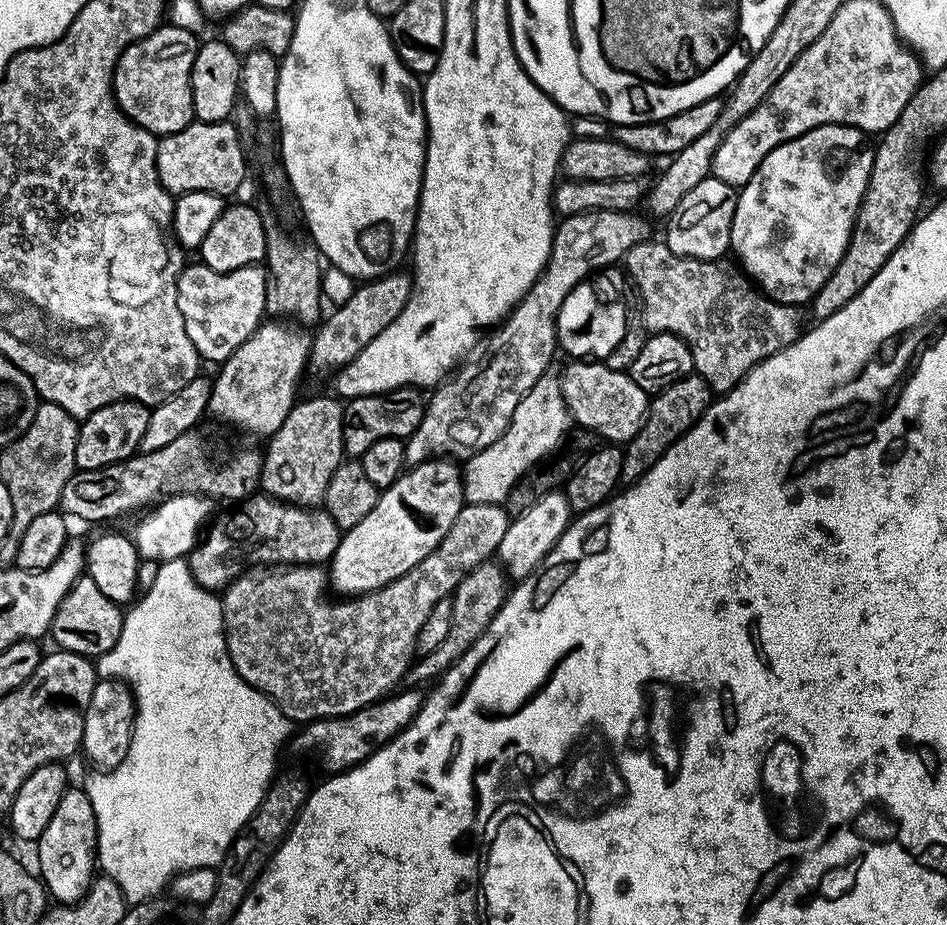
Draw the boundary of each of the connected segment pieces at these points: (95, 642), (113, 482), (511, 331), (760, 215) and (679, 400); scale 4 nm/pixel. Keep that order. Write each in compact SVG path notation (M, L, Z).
M86 574L81 575L79 580L74 582L72 589L62 598L58 610L54 614L54 622L50 629L50 637L57 649L82 654L89 658L95 658L106 654L110 646L118 640L118 634L122 630L124 612L121 605L115 604L102 590L98 590L94 578Z
M197 426L184 432L174 438L170 446L162 446L162 450L133 454L127 460L98 470L78 470L68 479L66 486L62 486L59 511L68 518L77 516L80 520L112 520L123 512L132 512L140 507L143 509L177 490L195 492L197 496L206 496L213 501L239 502L253 495L260 483L260 471L264 465L261 449L236 436L227 440L218 429L204 427Z
M588 211L565 216L556 224L556 233L552 235L550 258L532 289L521 298L505 320L501 320L499 325L493 327L487 334L481 335L459 367L447 379L436 385L427 401L422 422L418 422L418 430L414 430L414 434L404 440L405 465L421 464L437 458L467 458L502 438L504 431L511 424L515 407L522 401L526 392L538 382L538 378L542 378L545 372L553 367L552 355L557 355L558 352L556 315L570 290L574 290L574 286L578 286L583 280L587 280L592 273L623 261L625 254L634 246L638 246L638 242L649 239L647 224L649 221L643 215L642 217L636 215L635 211Z
M827 124L821 128L810 130L766 154L758 166L758 170L750 178L750 182L739 189L736 197L736 213L732 223L731 251L736 251L735 259L742 265L743 271L758 285L765 296L770 296L779 304L795 304L804 306L811 301L812 297L822 290L826 278L834 274L838 262L842 260L842 254L846 252L846 246L850 240L852 227L856 221L856 215L860 209L862 198L866 194L866 182L870 178L870 166L872 165L873 145L868 145L869 137L861 132L859 128L848 128L845 124Z
M698 375L683 376L661 392L655 393L648 401L648 416L634 438L623 445L621 481L625 485L635 484L645 476L666 454L666 450L679 436L684 436L698 422L698 418L712 403L714 393L705 380Z

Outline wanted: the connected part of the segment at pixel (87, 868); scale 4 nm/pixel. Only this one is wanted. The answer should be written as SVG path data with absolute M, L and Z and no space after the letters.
M69 786L64 789L58 808L54 810L54 818L46 822L46 830L42 830L34 848L36 848L36 860L40 863L38 876L47 895L60 906L77 904L87 892L98 868L96 819L88 793L83 787Z

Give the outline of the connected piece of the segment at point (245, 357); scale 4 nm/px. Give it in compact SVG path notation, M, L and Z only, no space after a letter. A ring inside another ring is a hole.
M264 322L259 328L230 354L220 365L220 373L212 380L212 393L208 403L208 412L218 419L233 424L236 428L245 428L248 432L257 432L261 438L270 437L286 422L292 405L297 403L296 387L300 384L300 375L305 375L308 352L312 349L312 336L309 329L296 322Z

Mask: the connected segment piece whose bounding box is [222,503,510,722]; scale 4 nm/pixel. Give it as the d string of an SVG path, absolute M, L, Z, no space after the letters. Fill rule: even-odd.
M465 503L458 514L458 518L454 518L454 526L450 526L450 530L446 530L446 538L442 538L442 542L438 542L438 546L433 552L426 554L426 558L422 558L422 562L418 562L418 566L414 566L406 574L402 574L396 580L390 581L389 584L382 586L376 592L365 592L363 596L336 598L336 601L327 600L324 597L324 588L326 592L330 580L325 569L315 564L257 566L248 569L247 572L237 576L222 592L224 637L230 654L230 662L234 662L238 674L244 681L258 689L262 695L269 696L278 706L278 710L282 710L282 714L286 714L286 718L293 722L311 722L323 720L330 716L348 716L351 712L356 712L359 708L364 708L366 705L375 702L375 700L384 699L399 685L396 684L399 680L403 681L407 677L410 661L414 656L416 635L420 633L422 626L426 626L426 622L430 618L430 610L434 610L434 606L438 606L440 600L449 599L453 590L458 586L458 582L462 582L462 578L466 578L466 574L470 574L470 570L474 570L474 566L478 566L484 560L491 560L496 556L502 537L506 535L509 519L508 511L499 504Z

